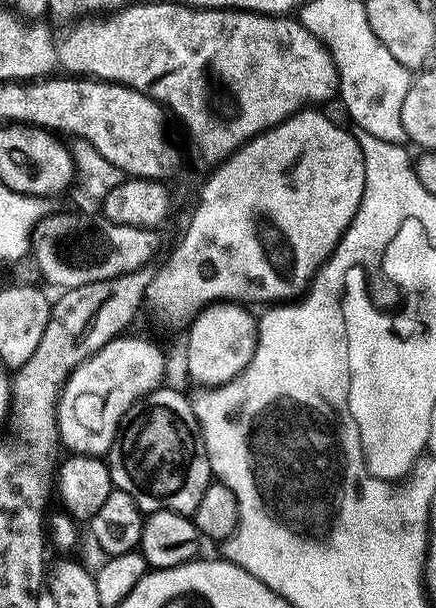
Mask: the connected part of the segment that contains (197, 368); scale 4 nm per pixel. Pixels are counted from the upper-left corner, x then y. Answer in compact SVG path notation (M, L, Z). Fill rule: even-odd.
M219 300L211 305L203 306L202 311L189 323L186 334L186 374L198 388L213 388L226 382L233 382L248 368L258 343L258 318L250 315L245 305L236 302Z

